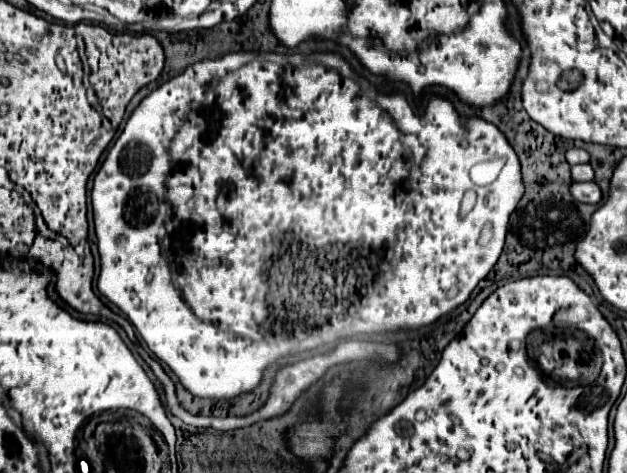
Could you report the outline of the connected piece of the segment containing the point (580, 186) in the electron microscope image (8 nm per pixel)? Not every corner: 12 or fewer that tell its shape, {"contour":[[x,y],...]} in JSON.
{"contour":[[574,182],[578,202],[598,204],[602,190],[596,182]]}

